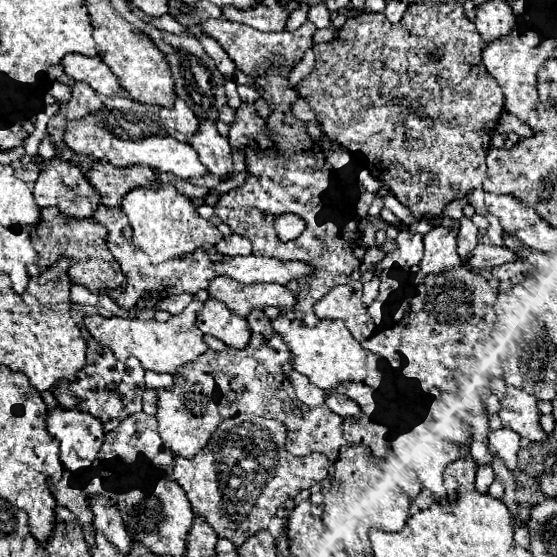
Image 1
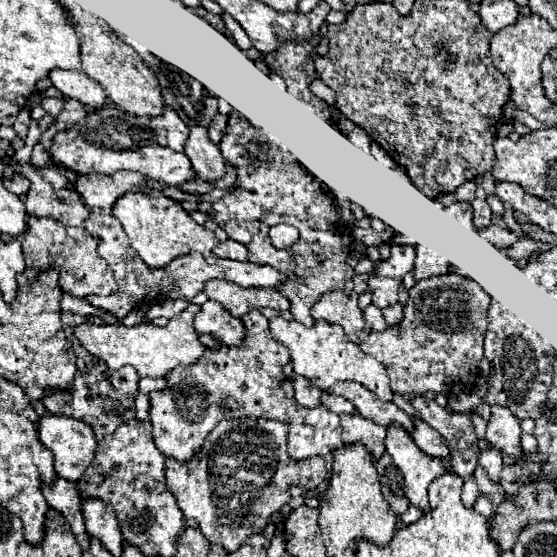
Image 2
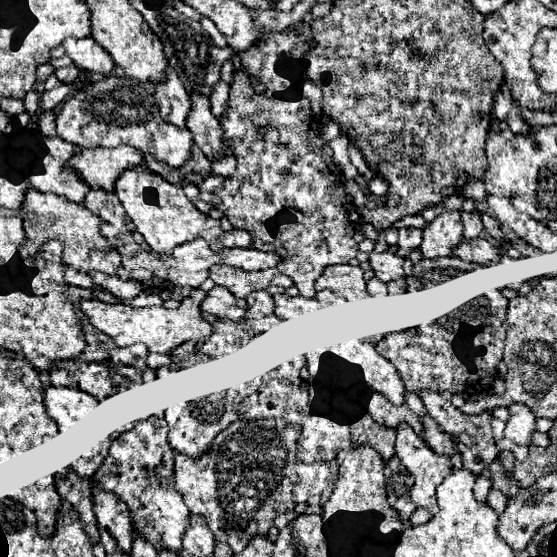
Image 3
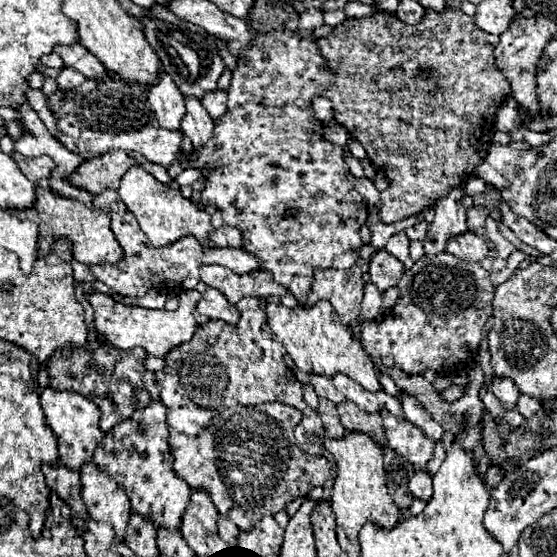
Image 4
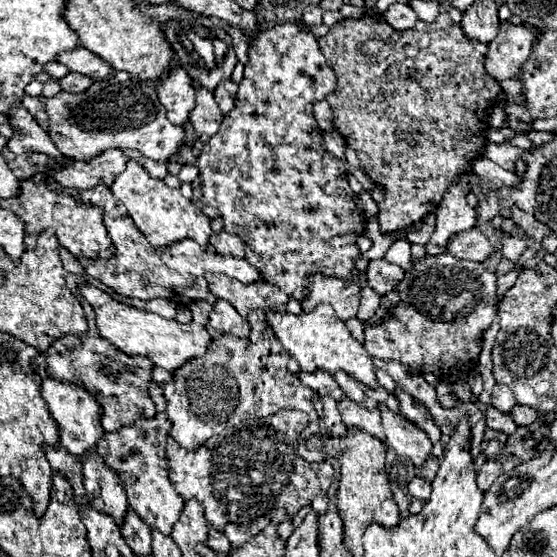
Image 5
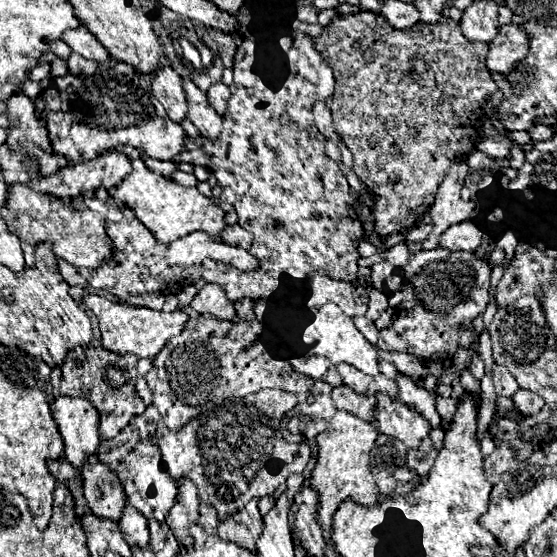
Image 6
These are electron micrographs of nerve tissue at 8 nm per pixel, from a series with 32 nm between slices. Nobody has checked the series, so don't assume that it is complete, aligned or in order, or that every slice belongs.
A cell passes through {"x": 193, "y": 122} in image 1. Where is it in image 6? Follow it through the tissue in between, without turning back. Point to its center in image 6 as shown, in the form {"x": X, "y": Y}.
{"x": 168, "y": 86}

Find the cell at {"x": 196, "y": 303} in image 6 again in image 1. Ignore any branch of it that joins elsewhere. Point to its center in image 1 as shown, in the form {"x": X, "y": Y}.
{"x": 214, "y": 319}

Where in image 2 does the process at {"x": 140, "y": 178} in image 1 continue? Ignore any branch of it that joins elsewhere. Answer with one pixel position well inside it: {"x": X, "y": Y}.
{"x": 100, "y": 191}

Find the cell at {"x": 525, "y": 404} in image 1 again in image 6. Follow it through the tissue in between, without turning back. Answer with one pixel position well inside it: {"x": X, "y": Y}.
{"x": 505, "y": 384}

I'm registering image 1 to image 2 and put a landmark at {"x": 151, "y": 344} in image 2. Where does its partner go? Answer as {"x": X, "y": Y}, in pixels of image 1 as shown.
{"x": 154, "y": 339}

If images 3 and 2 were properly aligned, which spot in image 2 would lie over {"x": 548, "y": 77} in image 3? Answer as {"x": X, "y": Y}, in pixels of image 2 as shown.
{"x": 554, "y": 91}

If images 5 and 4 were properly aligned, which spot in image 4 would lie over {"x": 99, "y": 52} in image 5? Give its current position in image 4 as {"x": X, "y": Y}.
{"x": 89, "y": 47}

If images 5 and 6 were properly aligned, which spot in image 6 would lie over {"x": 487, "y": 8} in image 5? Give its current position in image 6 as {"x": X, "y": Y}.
{"x": 488, "y": 8}

